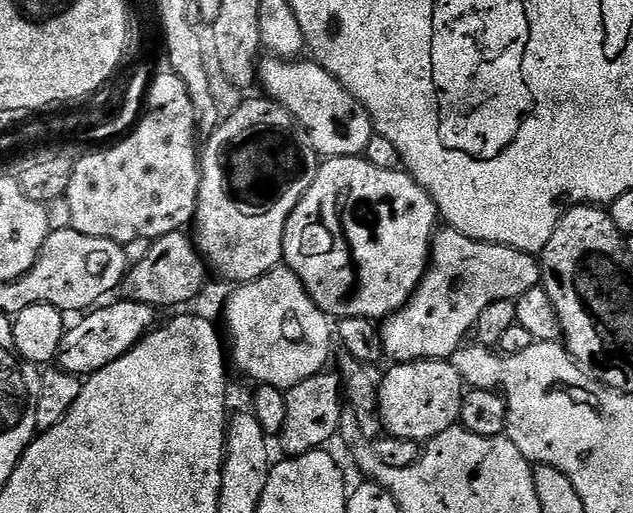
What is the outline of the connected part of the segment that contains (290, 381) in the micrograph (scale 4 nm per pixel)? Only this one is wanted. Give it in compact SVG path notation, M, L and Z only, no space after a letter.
M279 266L258 280L235 287L226 300L226 328L230 331L228 344L232 349L232 364L247 372L258 384L289 390L308 378L319 375L330 360L331 317L320 311L306 288L291 268Z

